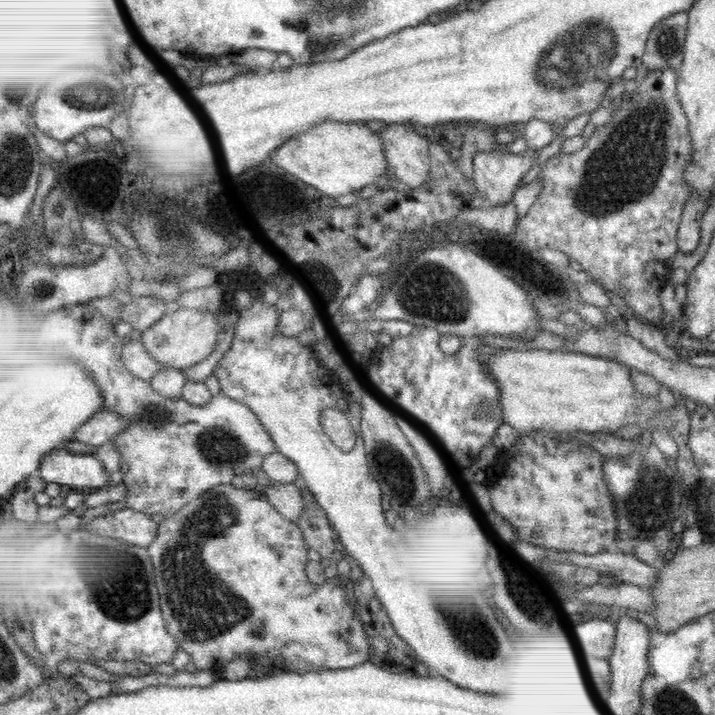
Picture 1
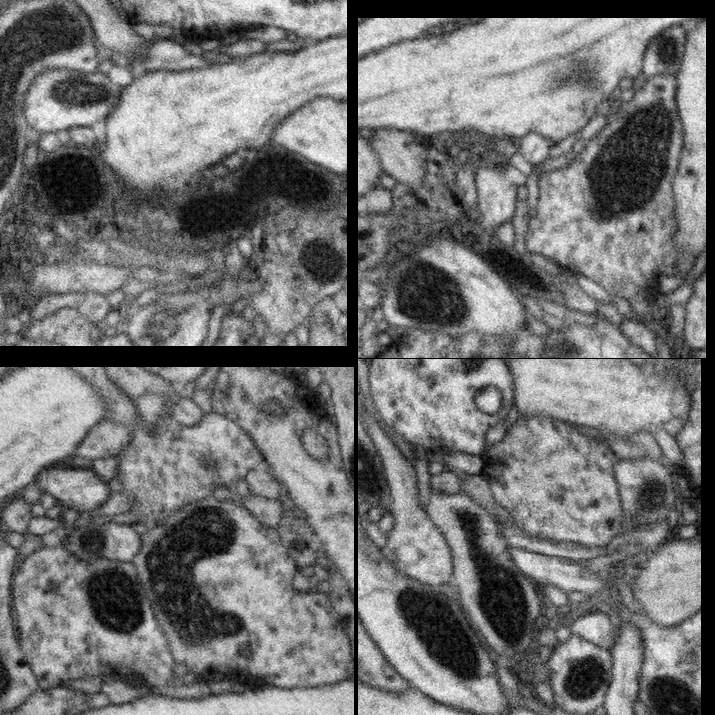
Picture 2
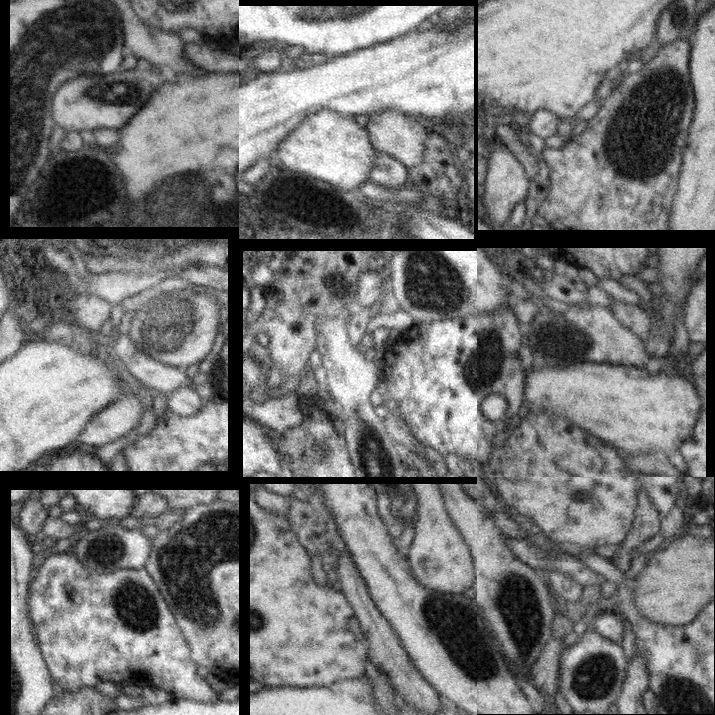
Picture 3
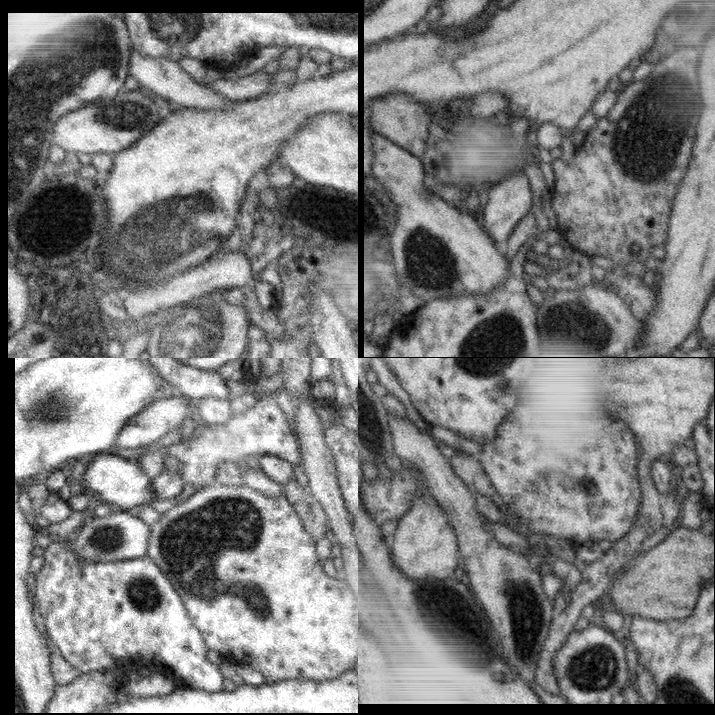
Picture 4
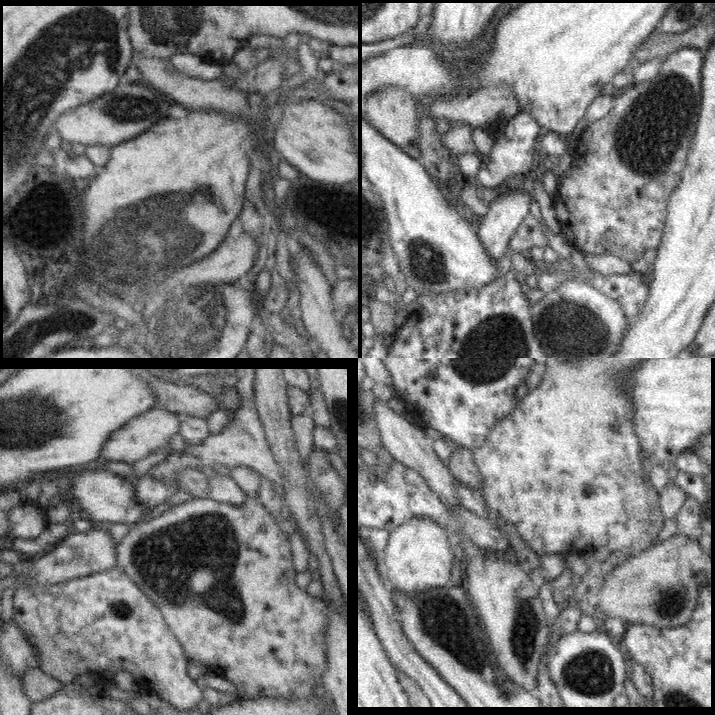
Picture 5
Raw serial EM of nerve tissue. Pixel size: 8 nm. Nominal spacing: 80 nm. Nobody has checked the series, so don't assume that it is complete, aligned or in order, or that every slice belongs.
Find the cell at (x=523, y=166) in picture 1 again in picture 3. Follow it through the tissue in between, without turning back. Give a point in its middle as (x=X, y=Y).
(x=506, y=183)

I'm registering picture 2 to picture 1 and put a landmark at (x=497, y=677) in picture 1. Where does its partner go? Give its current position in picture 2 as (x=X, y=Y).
(x=471, y=686)

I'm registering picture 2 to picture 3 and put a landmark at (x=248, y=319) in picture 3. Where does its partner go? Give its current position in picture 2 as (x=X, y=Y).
(x=233, y=295)

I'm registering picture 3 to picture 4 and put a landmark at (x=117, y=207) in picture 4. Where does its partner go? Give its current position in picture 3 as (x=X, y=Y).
(x=120, y=183)

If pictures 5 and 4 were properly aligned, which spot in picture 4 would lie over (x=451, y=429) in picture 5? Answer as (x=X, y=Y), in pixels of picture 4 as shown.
(x=453, y=426)

